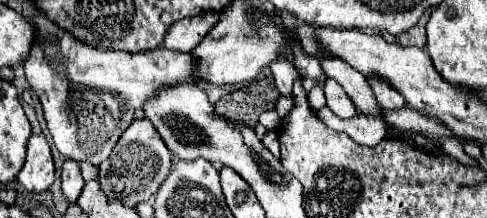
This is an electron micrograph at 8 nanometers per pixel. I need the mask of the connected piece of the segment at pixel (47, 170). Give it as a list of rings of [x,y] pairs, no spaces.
[[[43,133],[31,135],[27,141],[27,159],[23,169],[19,171],[17,179],[21,185],[29,191],[45,191],[53,185],[55,181],[55,167],[53,167],[53,157],[49,151],[49,143]]]

